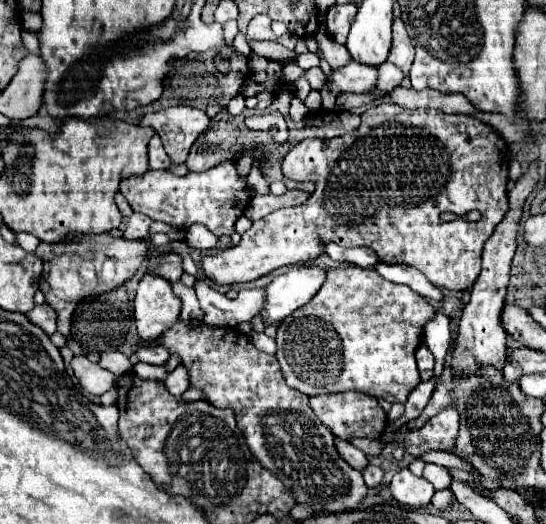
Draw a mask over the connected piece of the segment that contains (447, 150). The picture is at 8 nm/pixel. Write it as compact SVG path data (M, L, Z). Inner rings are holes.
M385 102L379 106L369 108L363 116L361 116L361 128L341 136L341 138L333 138L333 140L321 140L321 138L307 138L303 142L299 142L295 148L291 148L291 152L283 158L282 173L295 182L315 182L315 192L309 196L309 200L301 206L293 206L293 208L281 208L277 212L267 214L265 218L257 220L251 224L251 228L247 232L243 232L241 242L233 248L227 248L215 256L205 256L201 260L201 270L205 274L205 278L217 282L217 284L235 284L235 282L251 282L257 280L269 272L273 272L275 268L281 266L289 266L289 264L299 264L299 262L313 262L325 248L327 242L337 242L339 246L369 246L377 252L381 262L387 264L405 264L411 268L417 268L419 272L423 272L427 276L427 280L431 284L435 284L437 288L445 288L445 290L453 290L453 292L463 292L469 290L481 270L481 248L485 244L485 240L493 234L495 226L503 220L505 212L507 212L507 182L509 182L509 160L511 160L511 152L507 142L485 122L481 122L475 116L465 116L465 114L445 114L441 110L407 110L401 108L397 104ZM449 210L449 212L469 212L469 210L479 210L481 212L481 220L479 222L465 222L465 220L455 220L455 222L439 222L439 212Z

